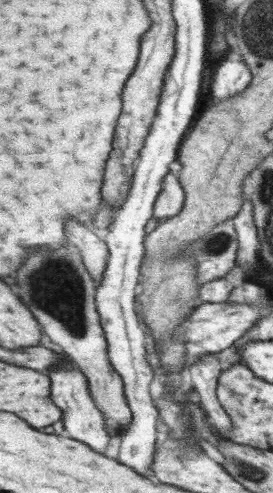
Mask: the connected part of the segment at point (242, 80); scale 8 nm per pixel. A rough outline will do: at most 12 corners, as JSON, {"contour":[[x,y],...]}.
{"contour":[[219,59],[209,95],[224,100],[243,91],[249,71],[243,61]]}

